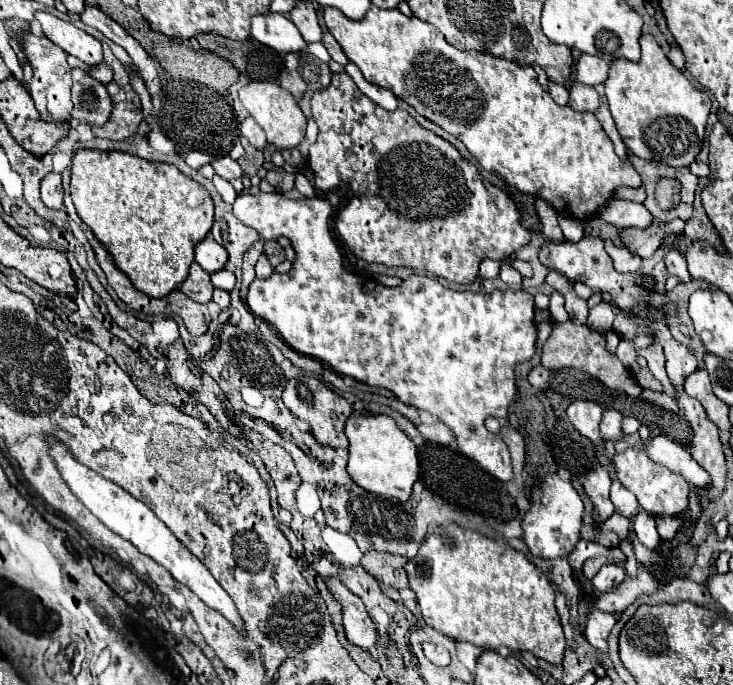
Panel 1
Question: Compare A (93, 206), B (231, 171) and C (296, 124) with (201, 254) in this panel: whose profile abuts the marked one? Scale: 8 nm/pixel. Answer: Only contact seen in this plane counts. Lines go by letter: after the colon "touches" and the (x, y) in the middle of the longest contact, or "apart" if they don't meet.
A: touches (196, 244)
B: apart
C: apart

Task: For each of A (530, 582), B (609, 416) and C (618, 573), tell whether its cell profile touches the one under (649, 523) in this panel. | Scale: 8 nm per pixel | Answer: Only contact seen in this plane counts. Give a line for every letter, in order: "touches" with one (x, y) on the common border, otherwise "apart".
A: apart
B: apart
C: apart

